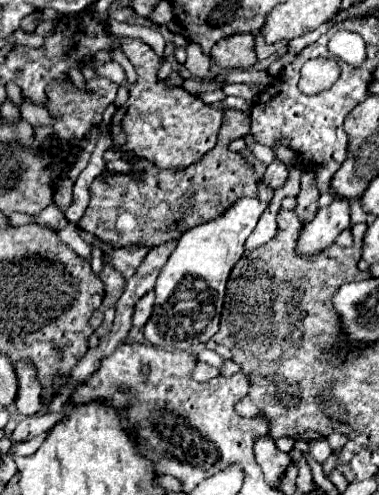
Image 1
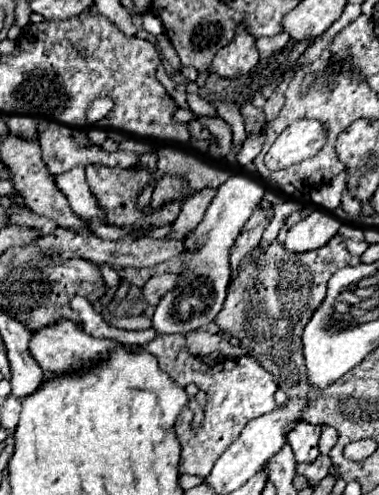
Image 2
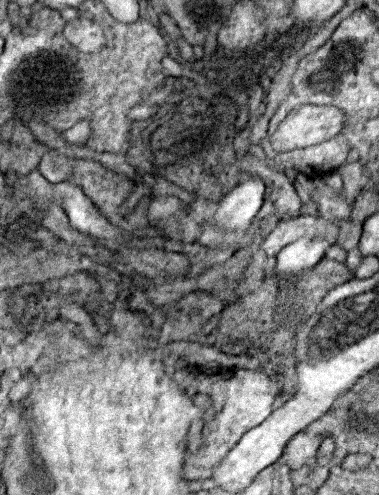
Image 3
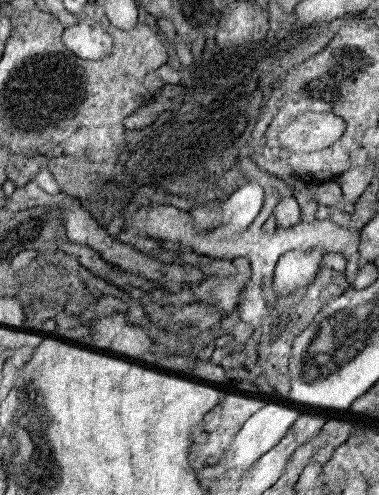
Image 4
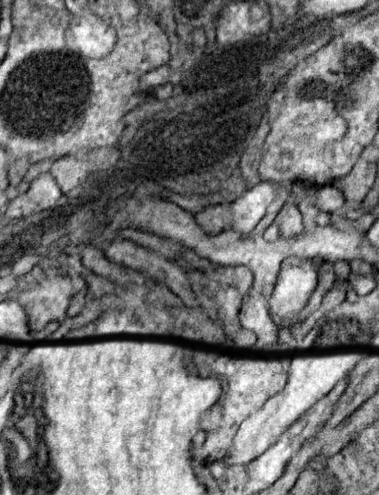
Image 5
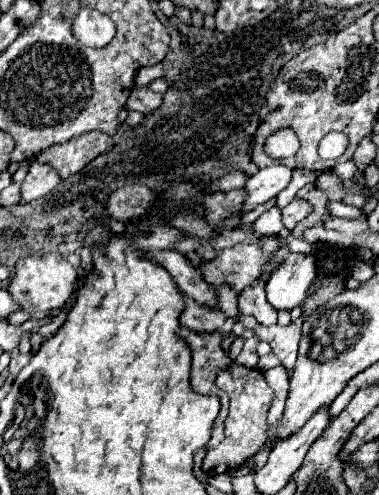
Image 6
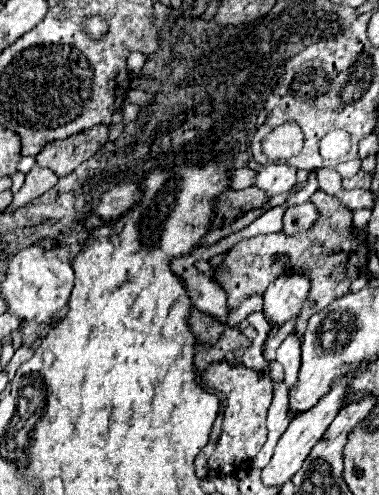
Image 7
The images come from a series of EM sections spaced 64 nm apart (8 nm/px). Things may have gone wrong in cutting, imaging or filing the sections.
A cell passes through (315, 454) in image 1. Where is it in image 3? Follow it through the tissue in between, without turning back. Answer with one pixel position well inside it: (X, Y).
(317, 475)

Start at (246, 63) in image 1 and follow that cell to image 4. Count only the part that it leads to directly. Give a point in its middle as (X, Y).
(244, 23)

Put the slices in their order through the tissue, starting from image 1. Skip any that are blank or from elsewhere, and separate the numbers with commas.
1, 2, 3, 4, 5, 6, 7

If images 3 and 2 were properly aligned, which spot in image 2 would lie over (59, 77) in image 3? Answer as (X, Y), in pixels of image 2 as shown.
(56, 90)

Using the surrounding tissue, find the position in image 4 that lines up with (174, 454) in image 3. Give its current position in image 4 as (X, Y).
(176, 442)

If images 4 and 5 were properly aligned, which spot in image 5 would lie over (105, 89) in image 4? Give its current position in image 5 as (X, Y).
(107, 87)

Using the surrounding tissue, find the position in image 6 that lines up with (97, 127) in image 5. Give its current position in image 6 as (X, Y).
(97, 120)

